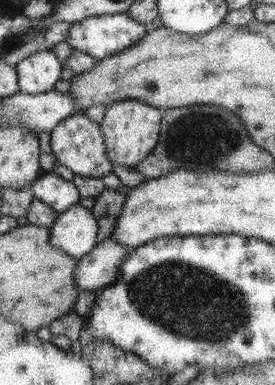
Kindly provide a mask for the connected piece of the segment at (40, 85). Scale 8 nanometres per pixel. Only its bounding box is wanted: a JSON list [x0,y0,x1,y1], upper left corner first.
[16,48,62,94]

